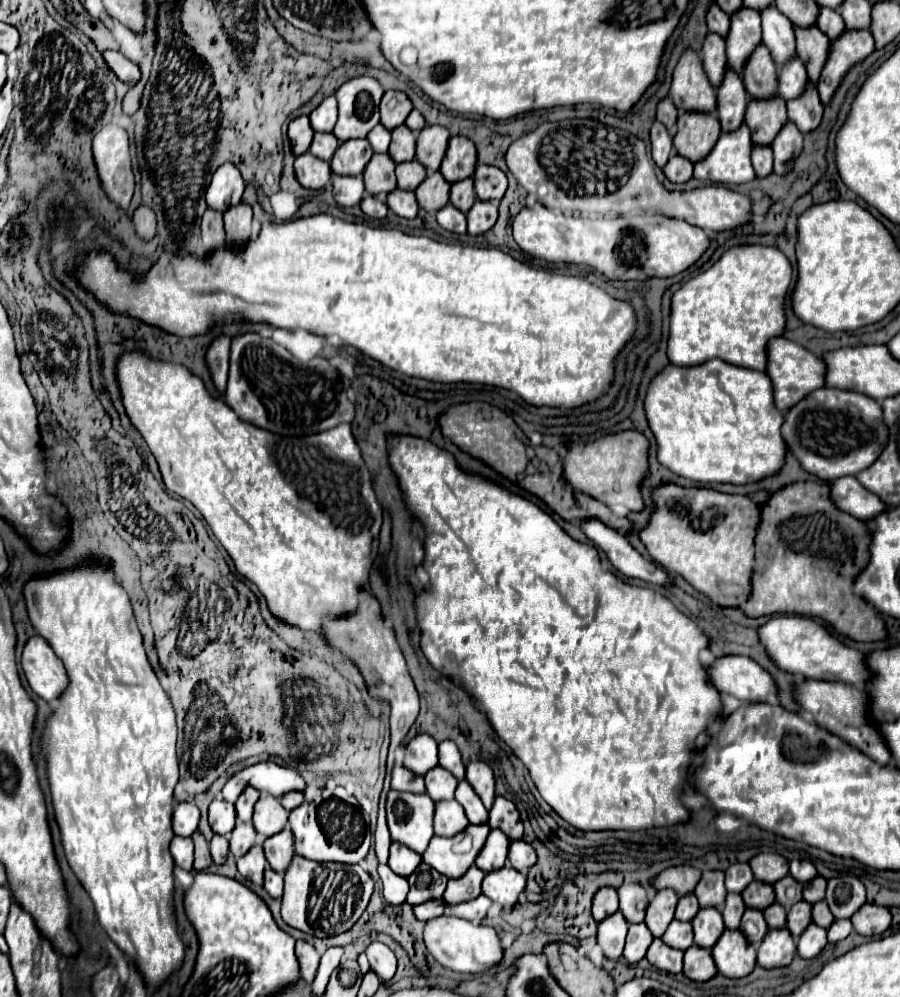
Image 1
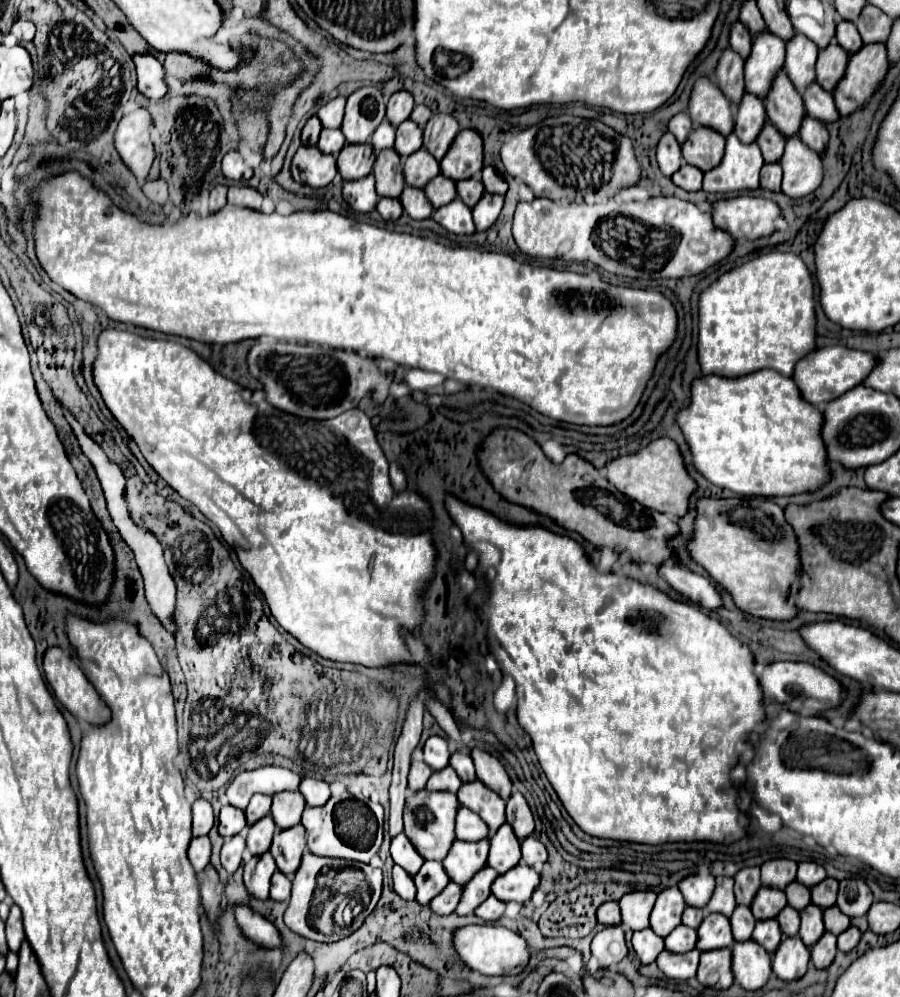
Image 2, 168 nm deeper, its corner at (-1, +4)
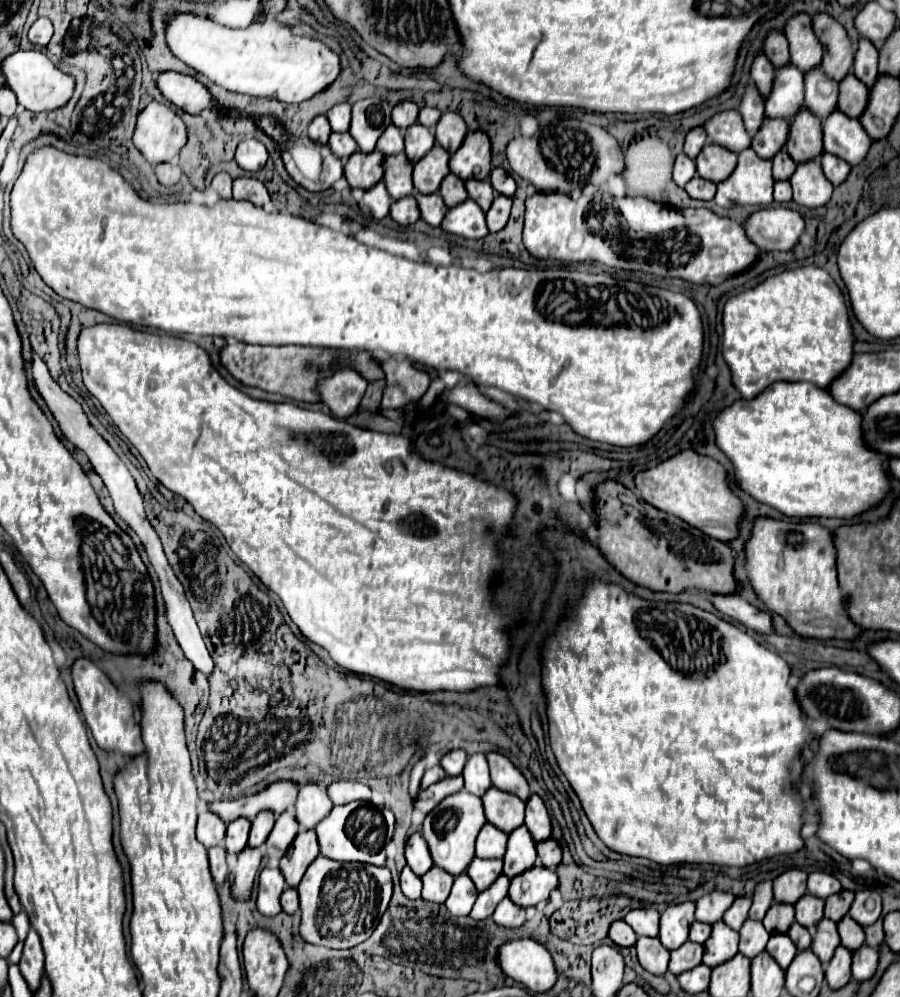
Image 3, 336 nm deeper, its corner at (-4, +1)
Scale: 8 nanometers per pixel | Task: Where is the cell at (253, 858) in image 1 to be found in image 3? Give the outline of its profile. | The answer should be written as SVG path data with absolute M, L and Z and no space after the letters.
M264 868L258 878L258 894L256 894L256 908L264 916L276 916L282 912L280 908L280 894L286 888L286 880L278 868Z

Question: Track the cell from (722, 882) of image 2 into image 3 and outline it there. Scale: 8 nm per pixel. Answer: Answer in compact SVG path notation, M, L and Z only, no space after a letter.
M738 896L732 906L724 912L724 922L732 928L732 930L740 930L742 922L748 918L748 908L750 908L750 898L746 896Z

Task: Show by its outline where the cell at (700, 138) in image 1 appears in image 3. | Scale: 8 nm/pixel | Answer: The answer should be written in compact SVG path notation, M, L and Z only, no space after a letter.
M708 142L696 156L698 174L710 182L722 182L728 174L732 174L734 166L736 166L736 154L712 142Z

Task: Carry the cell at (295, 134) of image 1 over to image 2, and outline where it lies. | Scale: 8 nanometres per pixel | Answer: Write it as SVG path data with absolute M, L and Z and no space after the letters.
M313 115L313 117L305 123L305 127L303 127L303 133L301 133L303 145L317 145L319 133L321 133L321 121Z

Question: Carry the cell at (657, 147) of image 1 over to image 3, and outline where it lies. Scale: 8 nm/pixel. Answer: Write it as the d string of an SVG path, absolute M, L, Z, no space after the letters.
M678 154L676 160L674 160L674 172L672 172L674 182L676 182L678 186L684 186L690 178L694 178L694 174L696 174L694 160L688 158L686 154Z

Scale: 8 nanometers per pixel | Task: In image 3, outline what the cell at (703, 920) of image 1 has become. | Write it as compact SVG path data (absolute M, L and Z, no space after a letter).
M714 922L712 934L704 944L704 958L706 966L718 966L730 960L738 952L738 932L730 930L724 922Z

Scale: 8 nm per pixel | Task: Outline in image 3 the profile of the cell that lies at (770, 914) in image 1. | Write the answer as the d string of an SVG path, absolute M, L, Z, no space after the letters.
M794 922L794 924L790 926L788 936L792 938L792 942L796 944L796 948L798 948L798 950L802 950L802 948L810 948L812 936L810 936L810 932L808 932L804 926L800 926L798 922Z

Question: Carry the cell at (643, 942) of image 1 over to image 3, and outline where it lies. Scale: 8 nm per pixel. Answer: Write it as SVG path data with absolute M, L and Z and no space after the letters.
M648 936L638 938L636 950L638 950L638 960L644 970L648 970L656 976L666 972L670 952L662 946L662 942L658 942L658 938L648 938Z

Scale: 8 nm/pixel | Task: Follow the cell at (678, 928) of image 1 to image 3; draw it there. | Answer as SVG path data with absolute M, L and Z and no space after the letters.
M688 940L680 948L670 952L670 966L668 966L668 970L672 974L680 974L684 970L690 970L690 968L702 964L702 954L704 954L704 946Z

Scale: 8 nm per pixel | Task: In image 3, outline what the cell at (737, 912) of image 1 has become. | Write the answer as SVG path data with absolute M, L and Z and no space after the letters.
M746 920L740 928L740 952L746 958L754 958L754 954L760 954L766 948L770 934L766 928L756 920Z

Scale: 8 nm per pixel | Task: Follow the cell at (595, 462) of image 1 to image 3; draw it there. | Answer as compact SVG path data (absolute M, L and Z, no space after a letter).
M686 448L654 468L642 470L634 476L636 488L642 492L640 498L662 512L670 512L682 518L690 526L702 530L716 540L730 540L738 532L738 520L744 510L742 502L730 492L726 484L726 470L712 458L700 456Z

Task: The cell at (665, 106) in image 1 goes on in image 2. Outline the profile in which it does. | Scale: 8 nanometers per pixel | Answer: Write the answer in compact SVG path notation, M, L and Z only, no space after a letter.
M679 113L669 121L669 131L675 135L675 139L679 141L679 145L683 145L687 141L687 135L693 131L693 123L689 119L687 113Z

